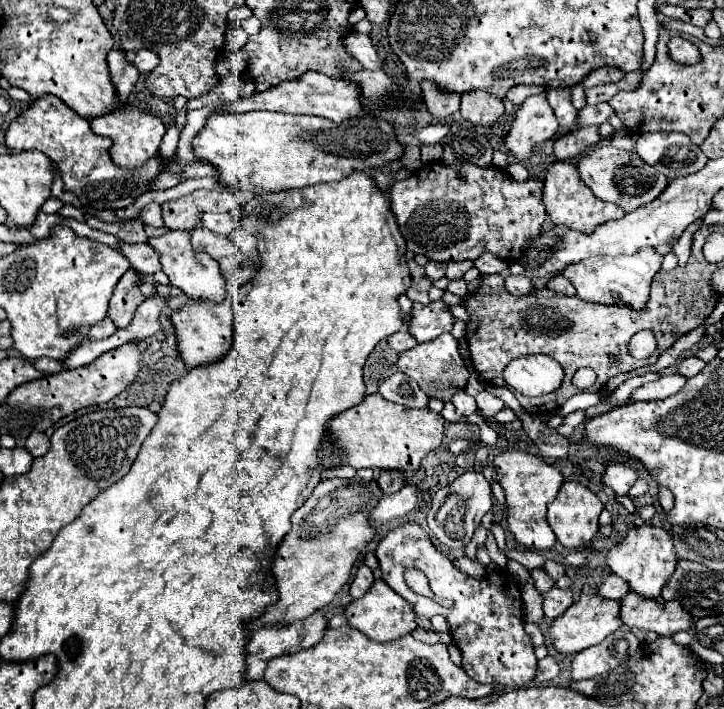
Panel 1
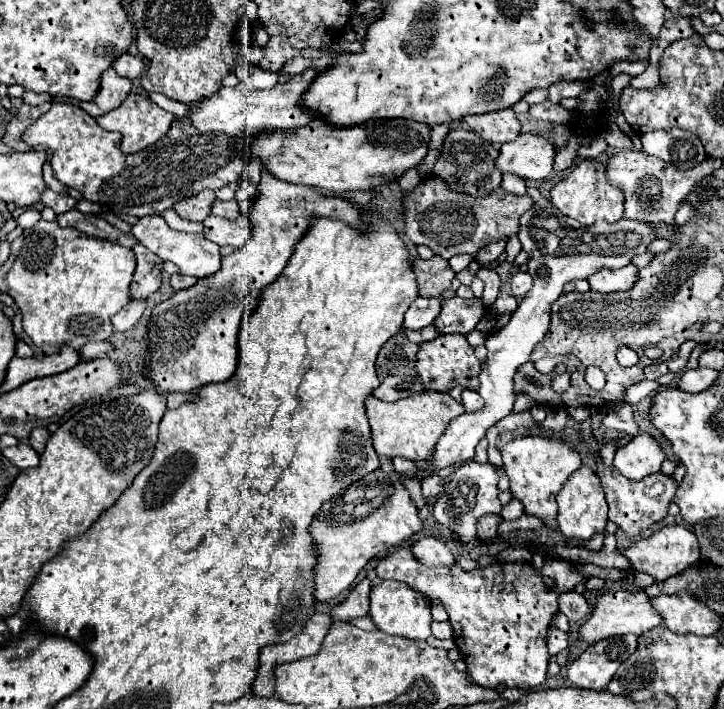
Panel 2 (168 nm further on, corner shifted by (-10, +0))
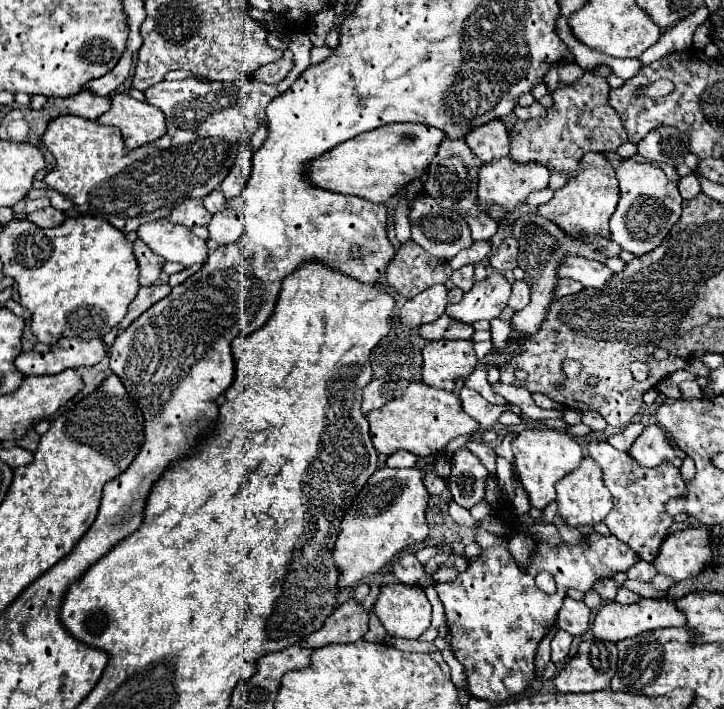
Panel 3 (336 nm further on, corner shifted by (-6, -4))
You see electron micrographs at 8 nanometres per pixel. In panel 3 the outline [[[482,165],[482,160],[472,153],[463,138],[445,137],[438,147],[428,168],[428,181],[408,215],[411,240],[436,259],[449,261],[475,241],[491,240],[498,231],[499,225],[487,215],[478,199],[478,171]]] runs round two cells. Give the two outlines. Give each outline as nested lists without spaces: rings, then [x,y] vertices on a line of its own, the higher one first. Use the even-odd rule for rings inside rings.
[[[445,137],[428,168],[428,181],[423,185],[423,192],[434,197],[442,207],[461,213],[463,220],[466,220],[470,226],[473,241],[491,240],[499,227],[496,221],[487,215],[478,199],[478,171],[482,165],[482,160],[472,153],[463,138]]]
[[[420,192],[413,203],[408,215],[411,223],[411,240],[422,247],[429,255],[433,255],[436,259],[449,261],[459,251],[473,246],[475,241],[472,239],[470,226],[466,220],[463,220],[460,212],[445,209],[445,207],[438,204],[434,197],[430,197],[425,192]]]

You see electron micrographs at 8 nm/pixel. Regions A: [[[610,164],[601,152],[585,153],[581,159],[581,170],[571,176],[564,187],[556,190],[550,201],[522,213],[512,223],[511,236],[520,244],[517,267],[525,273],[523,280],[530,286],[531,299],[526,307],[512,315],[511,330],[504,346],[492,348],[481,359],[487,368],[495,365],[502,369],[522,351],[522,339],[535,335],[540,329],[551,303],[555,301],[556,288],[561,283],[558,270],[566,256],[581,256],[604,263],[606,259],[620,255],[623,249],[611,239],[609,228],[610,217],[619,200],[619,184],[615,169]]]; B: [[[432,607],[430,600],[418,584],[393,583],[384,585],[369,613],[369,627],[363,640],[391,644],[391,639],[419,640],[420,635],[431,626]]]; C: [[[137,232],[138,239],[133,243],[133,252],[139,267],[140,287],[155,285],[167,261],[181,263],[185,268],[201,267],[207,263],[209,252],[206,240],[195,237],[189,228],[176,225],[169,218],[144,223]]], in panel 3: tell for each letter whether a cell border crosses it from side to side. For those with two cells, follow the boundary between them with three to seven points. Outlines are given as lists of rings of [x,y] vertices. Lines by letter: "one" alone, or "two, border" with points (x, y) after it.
A: two, border (536, 207), (540, 214), (571, 235), (579, 238), (590, 238), (593, 235), (610, 236)
B: two, border (371, 612), (377, 618), (380, 626), (392, 638)
C: two, border (138, 238), (152, 251), (165, 261)

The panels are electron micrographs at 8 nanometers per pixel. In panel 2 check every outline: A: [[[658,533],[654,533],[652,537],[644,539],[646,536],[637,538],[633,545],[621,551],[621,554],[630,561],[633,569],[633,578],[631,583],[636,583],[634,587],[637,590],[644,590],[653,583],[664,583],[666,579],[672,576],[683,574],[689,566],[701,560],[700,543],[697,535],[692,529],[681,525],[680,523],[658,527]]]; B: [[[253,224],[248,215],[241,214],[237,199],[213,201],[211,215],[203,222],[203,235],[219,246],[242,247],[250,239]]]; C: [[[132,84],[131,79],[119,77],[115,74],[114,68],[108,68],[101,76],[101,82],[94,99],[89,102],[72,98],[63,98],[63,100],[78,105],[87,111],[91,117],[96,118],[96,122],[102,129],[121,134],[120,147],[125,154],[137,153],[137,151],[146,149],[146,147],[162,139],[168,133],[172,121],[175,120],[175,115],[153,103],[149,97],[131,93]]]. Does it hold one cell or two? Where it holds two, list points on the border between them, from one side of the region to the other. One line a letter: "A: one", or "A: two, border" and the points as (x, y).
A: two, border (634, 572), (647, 572), (657, 581)
B: two, border (211, 214), (225, 218), (235, 218), (240, 215)
C: two, border (130, 91), (115, 108), (96, 118)

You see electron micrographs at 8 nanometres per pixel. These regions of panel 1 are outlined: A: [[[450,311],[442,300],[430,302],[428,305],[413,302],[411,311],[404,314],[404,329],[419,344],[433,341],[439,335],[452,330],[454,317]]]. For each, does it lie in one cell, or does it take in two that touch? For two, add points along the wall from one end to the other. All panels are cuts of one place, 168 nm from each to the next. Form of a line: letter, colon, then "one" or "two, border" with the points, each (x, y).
A: one

